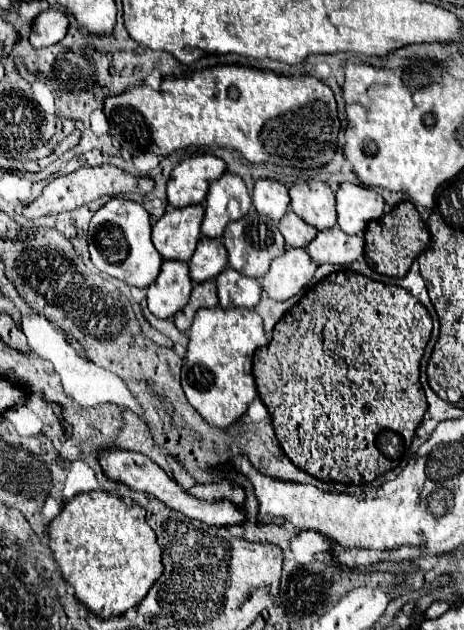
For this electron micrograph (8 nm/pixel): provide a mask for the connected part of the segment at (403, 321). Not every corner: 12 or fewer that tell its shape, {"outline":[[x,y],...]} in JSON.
{"outline":[[337,271],[253,357],[279,445],[329,483],[409,453],[433,331]]}

